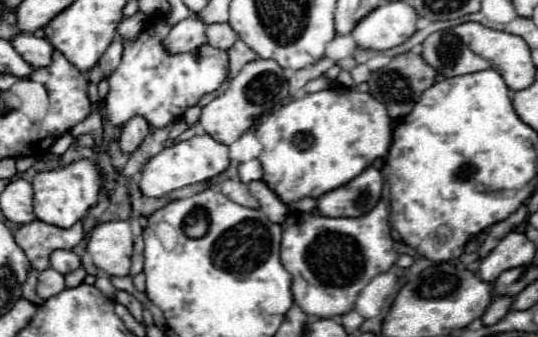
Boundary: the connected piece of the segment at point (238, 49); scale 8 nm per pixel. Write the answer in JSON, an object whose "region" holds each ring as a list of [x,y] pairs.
{"region":[[[236,40],[236,44],[228,50],[230,56],[230,72],[228,72],[228,80],[236,76],[236,72],[240,72],[240,68],[252,60],[258,60],[258,54],[252,52],[252,48],[248,48],[242,40]]]}

